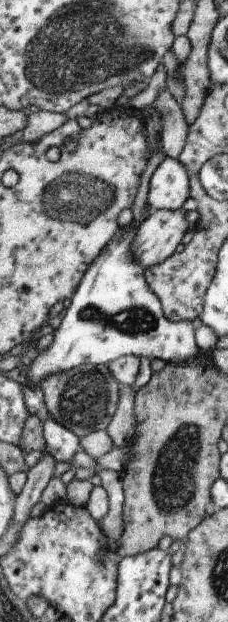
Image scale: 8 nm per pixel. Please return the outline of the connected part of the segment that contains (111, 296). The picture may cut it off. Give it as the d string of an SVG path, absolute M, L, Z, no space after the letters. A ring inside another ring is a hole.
M131 222L126 226L119 226L119 235L115 235L111 239L110 243L87 268L72 297L70 307L66 309L67 313L65 313L59 329L50 331L54 335L52 344L48 348L39 350L40 355L29 365L31 371L27 375L25 385L40 385L46 375L70 370L83 364L107 365L121 356L151 357L151 359L163 359L167 363L185 363L191 362L195 358L198 359L199 354L205 353L197 347L195 342L195 331L202 325L201 321L195 319L170 322L164 316L159 298L148 286L144 265L134 258L132 250L140 225L141 223Z

